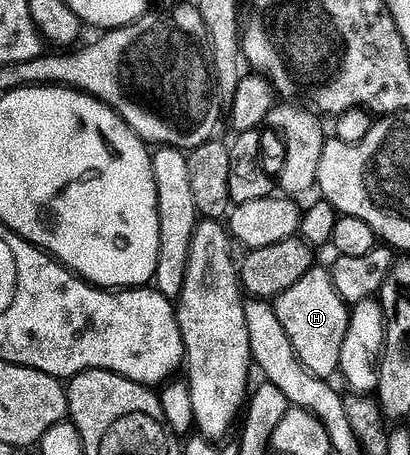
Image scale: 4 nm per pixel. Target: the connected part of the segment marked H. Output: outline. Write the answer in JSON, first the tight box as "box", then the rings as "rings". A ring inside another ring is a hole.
{"box":[275,269,351,380],"rings":[[[312,269],[295,285],[291,285],[282,295],[277,296],[275,306],[279,321],[283,321],[283,329],[287,329],[287,337],[291,337],[291,347],[295,349],[297,358],[301,361],[301,366],[323,380],[332,380],[334,378],[332,375],[335,375],[341,361],[341,346],[349,328],[351,314],[347,304],[338,297],[337,290],[333,287],[332,278],[326,272],[324,275],[319,269]]]}

